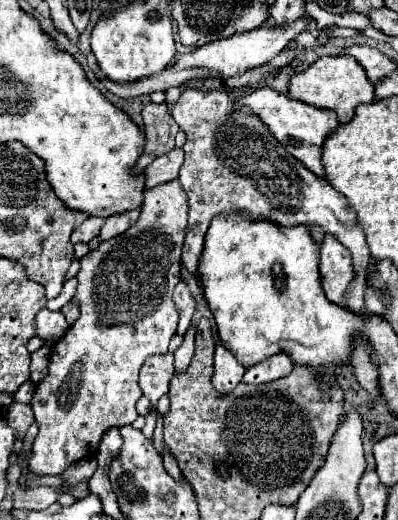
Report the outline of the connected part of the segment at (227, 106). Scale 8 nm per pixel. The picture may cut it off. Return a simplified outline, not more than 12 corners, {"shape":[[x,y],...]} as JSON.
{"shape":[[224,90],[172,106],[186,134],[184,266],[216,214],[320,226],[354,260],[368,316],[370,250],[346,196]]}

